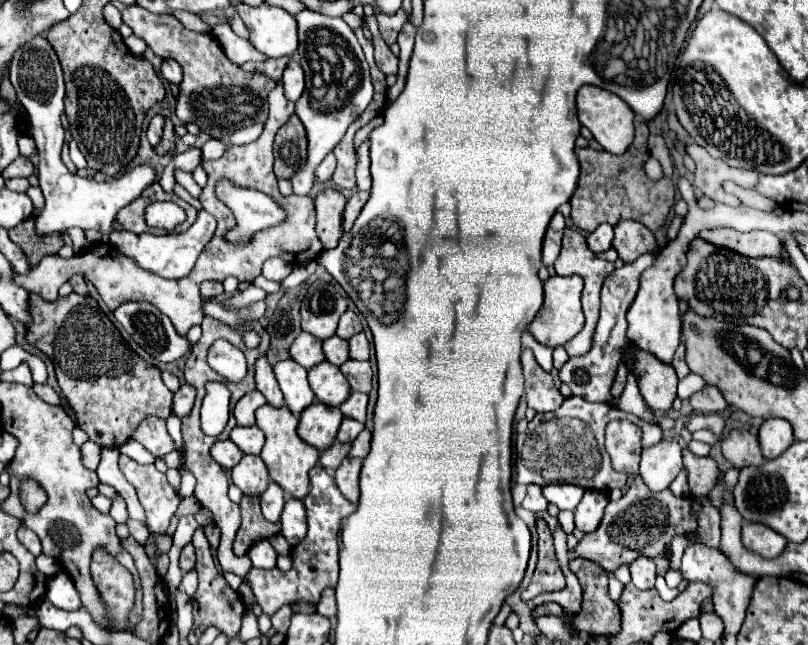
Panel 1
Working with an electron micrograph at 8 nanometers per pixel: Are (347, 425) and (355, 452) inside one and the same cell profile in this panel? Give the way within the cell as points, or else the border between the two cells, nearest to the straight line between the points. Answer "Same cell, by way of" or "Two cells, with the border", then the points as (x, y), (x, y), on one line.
Two cells, with the border (351, 443), (354, 442), (354, 440), (356, 440), (356, 438), (360, 435), (360, 432), (362, 432), (362, 430), (365, 429)

